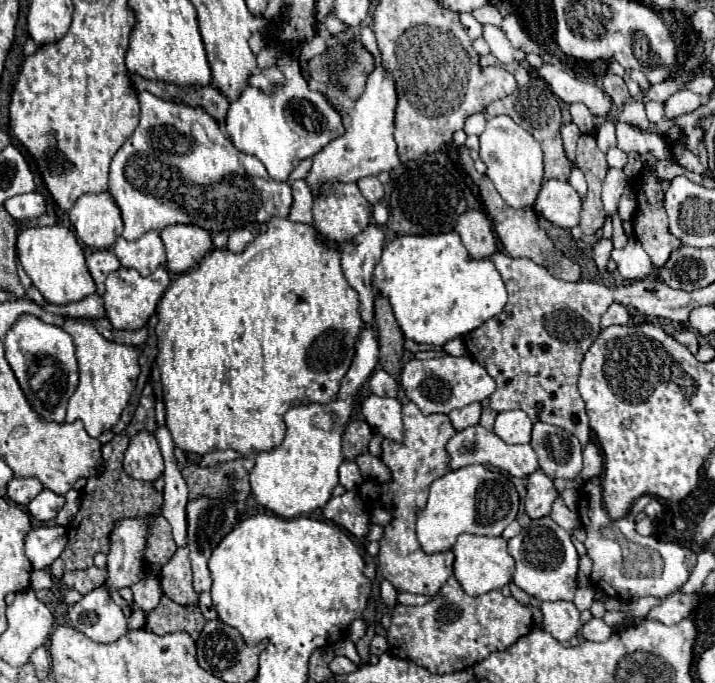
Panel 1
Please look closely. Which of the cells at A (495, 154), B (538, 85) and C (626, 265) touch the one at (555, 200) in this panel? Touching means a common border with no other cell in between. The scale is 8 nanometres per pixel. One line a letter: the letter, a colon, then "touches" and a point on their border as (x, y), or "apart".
A: touches (537, 194)
B: touches (556, 179)
C: apart

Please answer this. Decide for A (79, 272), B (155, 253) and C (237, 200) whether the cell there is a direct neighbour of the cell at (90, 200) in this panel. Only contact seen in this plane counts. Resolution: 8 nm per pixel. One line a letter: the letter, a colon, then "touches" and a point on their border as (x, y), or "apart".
A: touches (76, 235)
B: touches (115, 240)
C: touches (119, 210)

